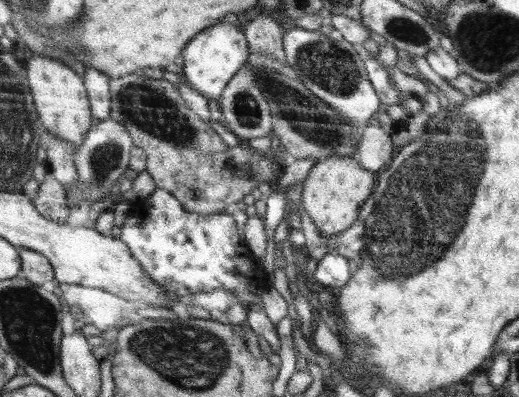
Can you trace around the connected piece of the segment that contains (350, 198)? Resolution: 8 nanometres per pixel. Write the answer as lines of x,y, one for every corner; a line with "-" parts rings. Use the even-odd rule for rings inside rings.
332,155
317,162
308,176
302,181
302,197
300,201
311,217
313,225
325,239
335,237
349,229
359,215
359,207
371,195
375,185
375,175
352,157

